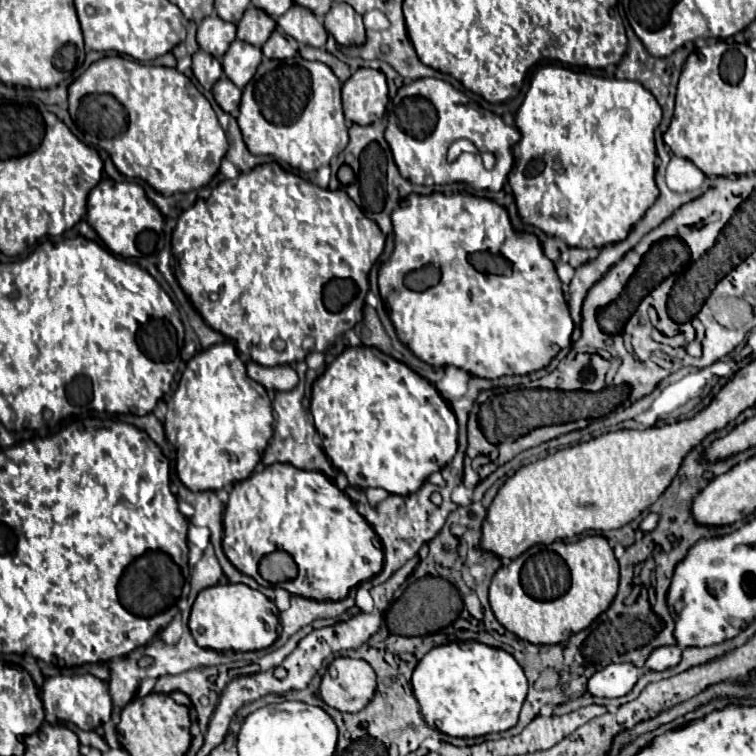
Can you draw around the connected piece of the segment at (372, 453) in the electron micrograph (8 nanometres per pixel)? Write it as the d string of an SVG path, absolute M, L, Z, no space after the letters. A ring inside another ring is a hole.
M346 348L314 382L310 412L326 456L340 472L346 474L352 486L362 490L374 486L398 496L414 494L432 472L450 464L458 448L456 416L438 390L406 364L394 360L378 348Z

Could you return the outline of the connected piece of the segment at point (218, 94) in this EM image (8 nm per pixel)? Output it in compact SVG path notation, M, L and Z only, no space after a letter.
M222 76L222 78L214 84L212 94L214 94L214 100L218 102L218 106L220 106L224 112L236 114L242 92L240 92L240 88L236 88L226 76Z

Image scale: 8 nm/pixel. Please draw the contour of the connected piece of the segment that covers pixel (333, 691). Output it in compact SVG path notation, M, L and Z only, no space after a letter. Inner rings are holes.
M336 658L322 676L322 700L340 712L360 712L376 692L376 674L364 660ZM332 672L336 672L336 678Z

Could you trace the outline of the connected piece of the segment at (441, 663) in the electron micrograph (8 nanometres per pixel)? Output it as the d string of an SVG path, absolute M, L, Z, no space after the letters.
M450 642L432 648L418 662L412 674L412 690L430 728L446 736L478 738L516 726L528 682L508 652L480 642Z

